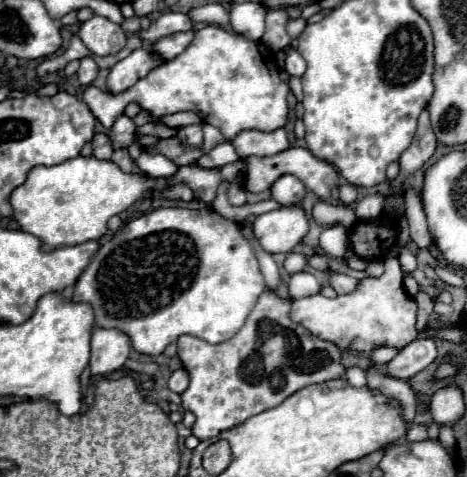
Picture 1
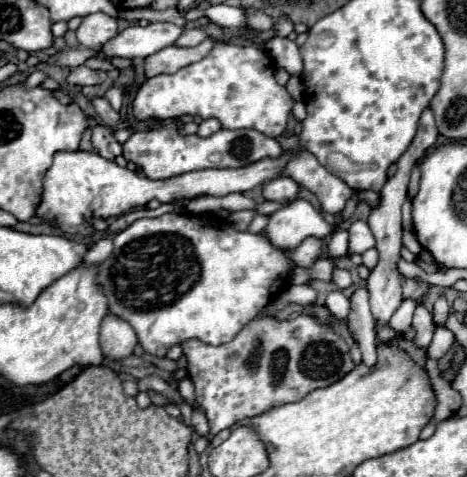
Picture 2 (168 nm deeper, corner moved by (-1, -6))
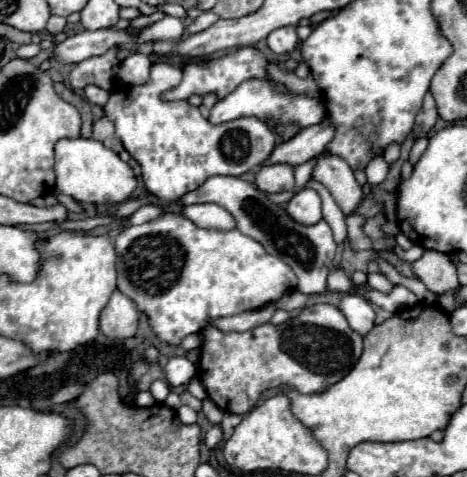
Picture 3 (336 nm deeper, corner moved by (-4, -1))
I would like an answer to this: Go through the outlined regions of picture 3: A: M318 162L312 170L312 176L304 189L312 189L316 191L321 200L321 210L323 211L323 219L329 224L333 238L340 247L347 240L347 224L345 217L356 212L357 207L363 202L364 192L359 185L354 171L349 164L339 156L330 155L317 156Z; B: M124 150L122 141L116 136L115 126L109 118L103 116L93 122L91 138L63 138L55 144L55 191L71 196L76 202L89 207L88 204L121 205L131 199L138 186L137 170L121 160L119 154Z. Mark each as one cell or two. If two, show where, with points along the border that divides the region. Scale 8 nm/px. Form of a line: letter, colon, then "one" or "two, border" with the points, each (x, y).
A: two, border (311, 178), (316, 179), (329, 192), (344, 217)
B: two, border (91, 138), (93, 137), (101, 141), (118, 154)

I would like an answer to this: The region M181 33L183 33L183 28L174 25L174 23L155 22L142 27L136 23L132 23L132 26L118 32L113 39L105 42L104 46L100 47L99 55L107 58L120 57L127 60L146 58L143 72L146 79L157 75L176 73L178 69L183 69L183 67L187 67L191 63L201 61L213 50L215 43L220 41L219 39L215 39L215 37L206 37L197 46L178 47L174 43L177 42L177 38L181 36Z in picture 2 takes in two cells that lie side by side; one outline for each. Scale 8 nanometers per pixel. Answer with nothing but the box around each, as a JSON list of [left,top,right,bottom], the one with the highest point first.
[[99,22,183,60],[144,37,220,78]]

